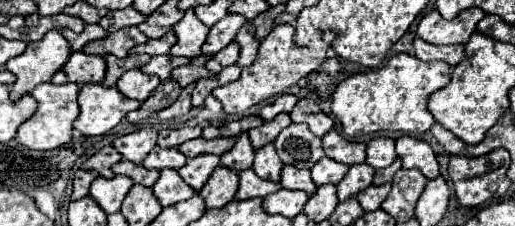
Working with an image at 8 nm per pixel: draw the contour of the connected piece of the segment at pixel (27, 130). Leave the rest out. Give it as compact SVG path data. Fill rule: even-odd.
M42 83L32 91L32 97L38 101L38 111L20 125L16 139L26 145L28 149L36 151L48 151L48 149L58 149L66 145L72 139L72 123L78 117L78 85L66 83L66 85L54 85L54 83Z

